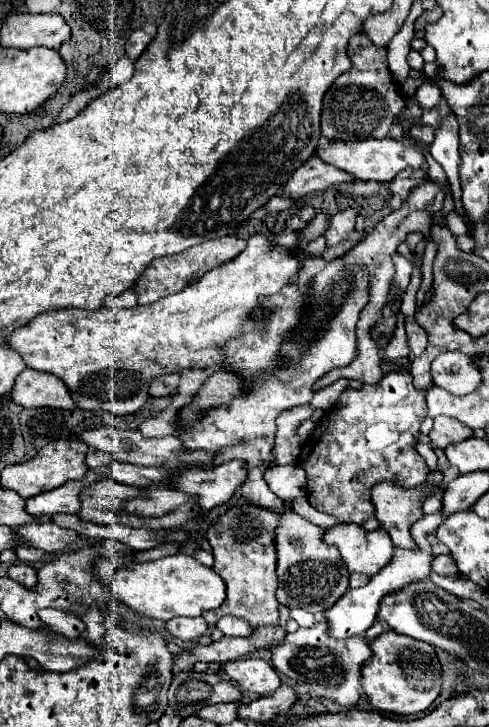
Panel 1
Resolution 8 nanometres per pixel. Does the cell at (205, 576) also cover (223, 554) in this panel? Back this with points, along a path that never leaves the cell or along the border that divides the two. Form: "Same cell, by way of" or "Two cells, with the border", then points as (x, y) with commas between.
Two cells, with the border (202, 616), (206, 611), (218, 609), (227, 597), (225, 579), (219, 573), (216, 573), (212, 566)

